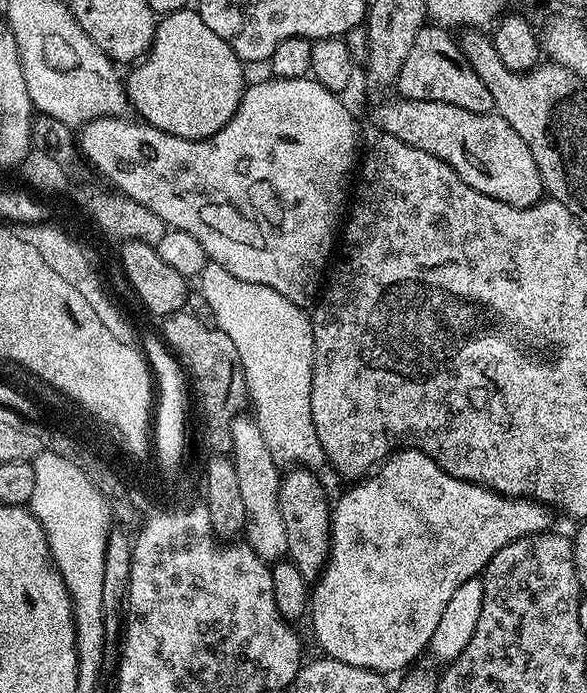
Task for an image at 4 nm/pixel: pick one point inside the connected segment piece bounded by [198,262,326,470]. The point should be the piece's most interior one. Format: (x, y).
(273, 335)

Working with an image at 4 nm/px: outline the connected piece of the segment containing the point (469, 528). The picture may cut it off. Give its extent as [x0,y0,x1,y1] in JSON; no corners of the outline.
[310,448,554,674]

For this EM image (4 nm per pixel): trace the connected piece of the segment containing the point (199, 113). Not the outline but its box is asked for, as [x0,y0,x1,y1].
[126,7,244,140]

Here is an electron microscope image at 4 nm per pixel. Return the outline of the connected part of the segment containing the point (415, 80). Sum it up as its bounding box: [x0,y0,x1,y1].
[395,26,493,112]

